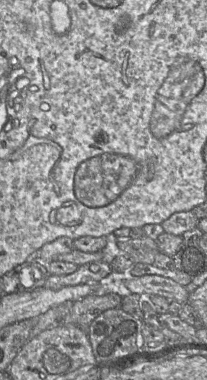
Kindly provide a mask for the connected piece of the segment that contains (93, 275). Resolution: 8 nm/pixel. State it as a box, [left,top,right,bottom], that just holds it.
[44,260,112,289]

